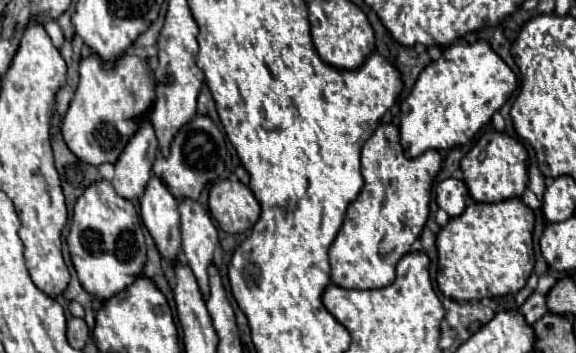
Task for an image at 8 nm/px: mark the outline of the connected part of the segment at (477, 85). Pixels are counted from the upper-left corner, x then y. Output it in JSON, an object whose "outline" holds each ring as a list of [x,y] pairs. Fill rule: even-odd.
{"outline":[[[479,40],[475,44],[451,44],[443,48],[439,60],[431,62],[417,78],[413,92],[401,102],[401,146],[407,158],[415,158],[425,150],[451,150],[459,144],[467,144],[491,116],[507,102],[507,98],[517,88],[517,78],[513,70],[493,52],[493,48]]]}

